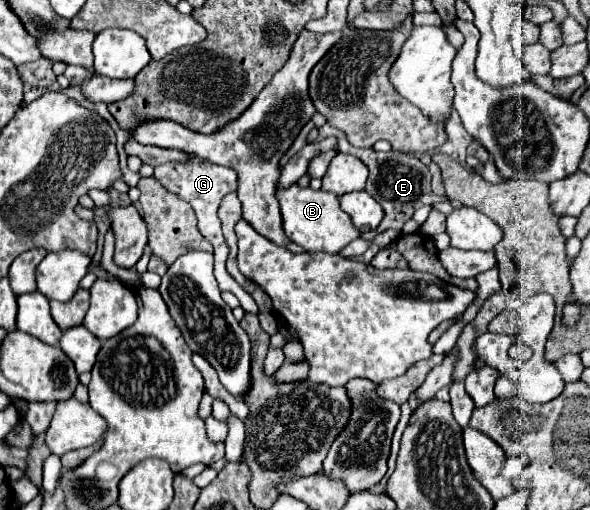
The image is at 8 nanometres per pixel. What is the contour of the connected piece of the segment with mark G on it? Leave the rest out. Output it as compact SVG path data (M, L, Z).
M187 154L187 160L185 162L167 162L163 166L155 166L155 174L153 174L163 188L167 188L169 192L181 196L185 202L191 204L191 208L195 210L197 214L197 220L199 220L199 232L213 244L213 256L215 256L215 278L217 278L217 284L219 284L219 290L221 292L233 292L239 302L241 302L241 308L245 312L253 312L257 314L257 304L253 302L253 298L229 276L229 272L225 270L225 260L227 260L227 254L229 254L229 248L225 244L225 238L221 234L221 220L217 216L217 208L219 208L219 202L223 196L227 196L229 192L235 192L237 190L237 172L227 168L227 166L221 166L221 164L211 164L195 154Z

